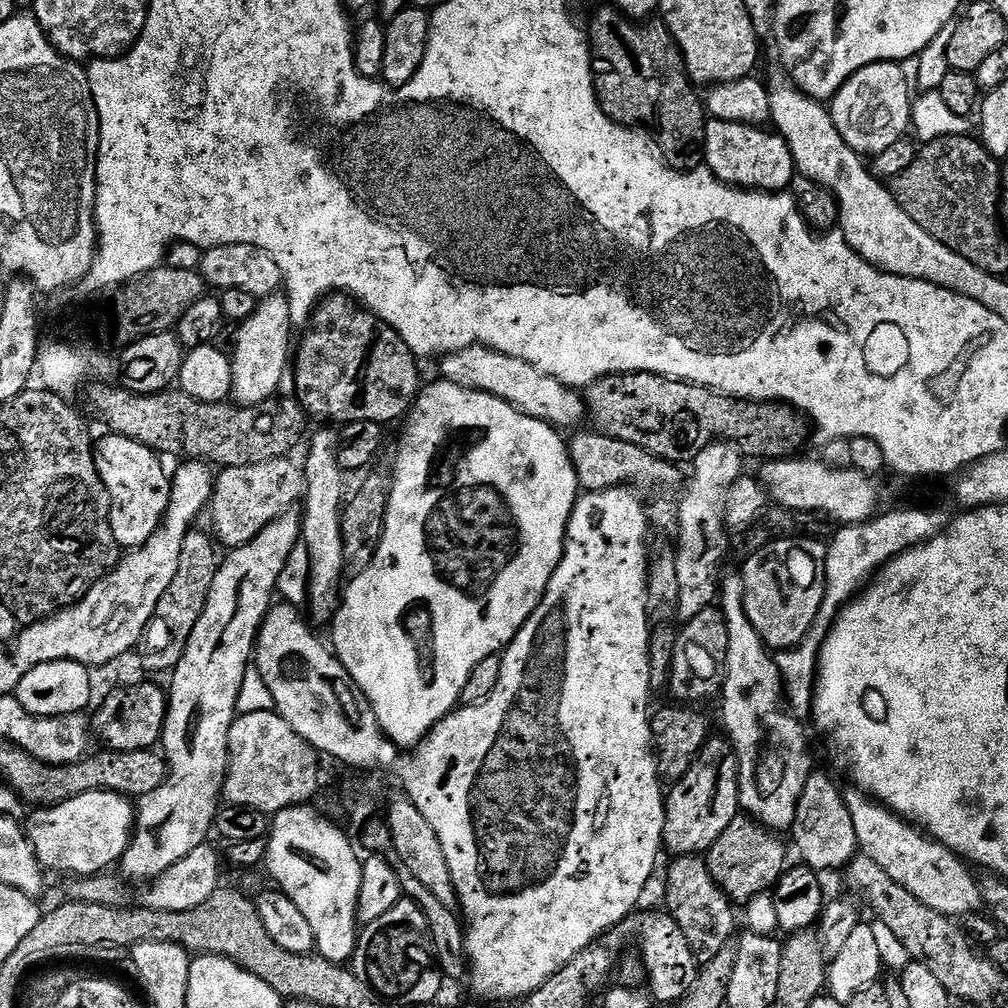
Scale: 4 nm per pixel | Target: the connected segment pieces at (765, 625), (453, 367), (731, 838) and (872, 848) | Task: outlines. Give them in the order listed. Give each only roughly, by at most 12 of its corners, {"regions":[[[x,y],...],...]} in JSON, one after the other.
{"regions":[[[781,536],[743,561],[744,609],[795,650],[824,597],[825,545]],[[483,344],[447,353],[443,379],[575,429],[575,388]],[[738,814],[708,849],[733,905],[771,893],[788,852],[773,829]],[[859,788],[844,792],[863,855],[938,914],[981,907],[961,857]]]}

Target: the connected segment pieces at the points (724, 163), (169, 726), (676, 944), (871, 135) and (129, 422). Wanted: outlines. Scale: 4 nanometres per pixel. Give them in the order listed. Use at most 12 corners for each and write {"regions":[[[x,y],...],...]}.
{"regions":[[[709,119],[702,160],[734,188],[783,192],[797,175],[779,132]],[[301,513],[221,559],[170,676],[168,776],[122,861],[155,880],[209,839],[230,726]],[[667,911],[642,912],[623,931],[640,936],[651,999],[675,1005],[698,962]],[[867,64],[838,89],[830,111],[861,154],[905,139],[910,76]],[[96,388],[113,433],[221,469],[292,454],[299,400]]]}

